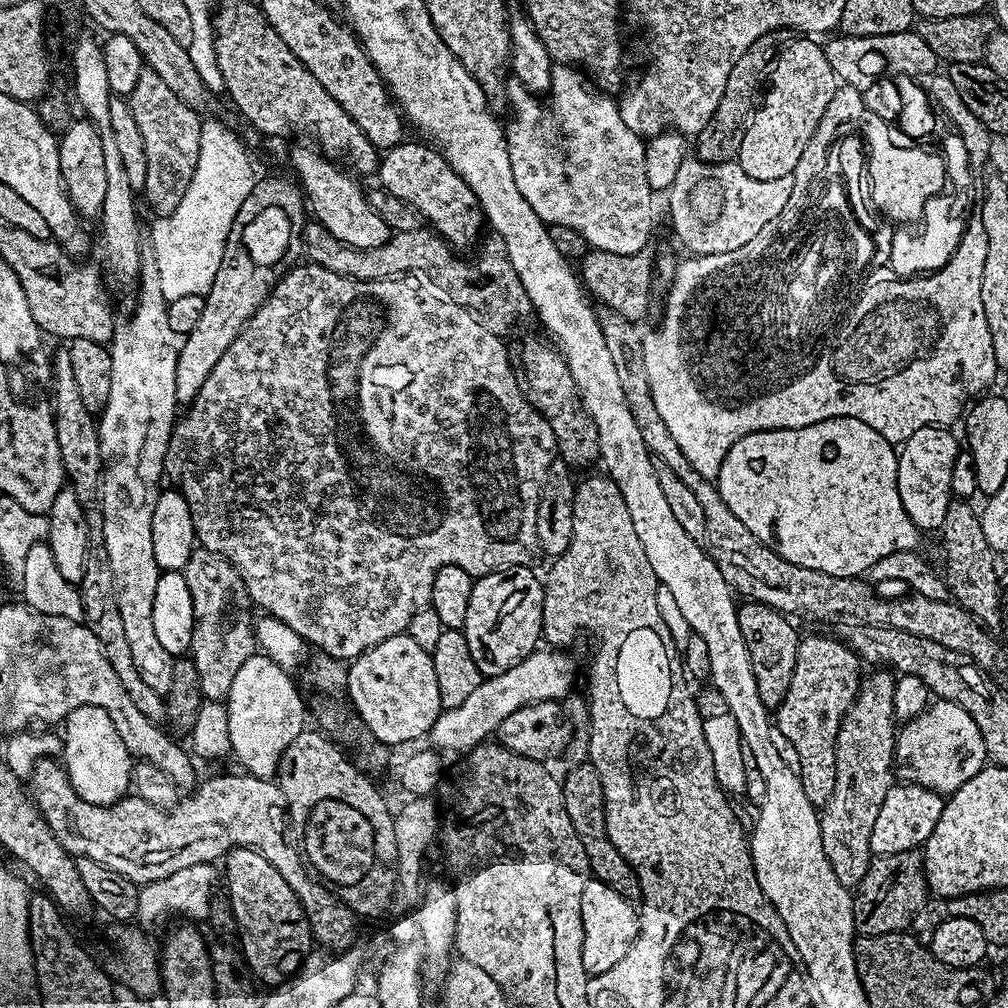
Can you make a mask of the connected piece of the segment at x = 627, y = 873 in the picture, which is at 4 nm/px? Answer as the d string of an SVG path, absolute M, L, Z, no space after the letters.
M590 762L576 764L565 776L562 776L560 789L566 806L566 814L570 814L570 823L578 838L582 838L582 850L586 850L588 871L595 879L601 880L610 890L622 894L622 898L633 902L640 900L640 879L636 872L618 854L614 842L606 834L606 818L604 817L604 795L602 794L602 778L598 778L598 770Z

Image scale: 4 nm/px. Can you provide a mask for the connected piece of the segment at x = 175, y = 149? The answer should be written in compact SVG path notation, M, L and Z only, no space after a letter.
M142 82L134 86L126 99L134 114L134 122L138 122L142 142L146 146L146 182L142 196L148 199L148 208L153 212L151 215L159 218L174 214L174 210L178 210L178 202L182 202L184 192L192 181L192 175L198 166L202 120L167 86L159 82L151 83Z

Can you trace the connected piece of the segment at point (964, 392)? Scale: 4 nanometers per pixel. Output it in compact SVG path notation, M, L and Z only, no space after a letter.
M982 219L973 220L969 227L969 233L963 241L963 247L956 255L956 260L952 260L952 264L948 264L948 268L944 268L944 272L940 272L940 276L933 274L930 278L924 280L916 280L915 282L880 284L880 288L867 289L864 297L860 299L860 308L856 308L856 312L852 312L852 320L848 320L848 324L844 324L844 332L840 332L840 340L836 340L836 344L832 344L832 352L828 352L828 356L824 356L824 360L820 360L820 364L816 364L816 368L812 368L812 372L808 372L808 376L800 376L800 380L796 380L796 384L792 384L792 388L772 388L772 380L776 380L776 376L788 376L788 372L772 372L772 368L788 368L788 356L784 356L784 360L776 360L776 344L784 344L784 336L800 336L800 340L804 340L804 328L808 328L808 320L804 320L804 264L756 264L756 256L760 256L760 248L756 248L756 244L746 242L738 250L730 250L726 254L706 254L705 256L692 256L688 261L681 263L676 269L675 276L672 277L667 285L668 297L664 300L664 317L660 320L660 332L652 332L643 337L644 341L644 361L646 362L646 378L650 386L650 394L654 398L654 406L658 406L658 414L662 418L662 422L666 422L666 430L670 430L670 434L674 436L674 442L678 442L678 450L682 450L682 454L686 454L686 458L690 462L690 466L698 475L705 478L714 478L720 473L722 462L726 458L726 454L730 450L730 446L734 446L734 442L738 442L743 436L749 436L755 432L765 432L766 430L782 430L783 428L801 428L802 426L810 426L817 424L823 420L829 420L835 416L849 416L850 418L858 418L862 422L866 422L866 426L874 426L874 430L878 430L878 434L882 434L882 438L886 438L893 446L903 445L905 440L910 438L910 434L914 434L914 430L922 430L923 428L934 428L937 426L952 426L956 419L961 419L962 413L965 411L966 403L964 399L967 396L975 397L977 394L983 393L992 384L992 379L998 373L998 365L994 358L994 346L990 342L990 326L986 326L986 310L982 310L982 273L986 264L987 255L987 239L986 230L984 230Z

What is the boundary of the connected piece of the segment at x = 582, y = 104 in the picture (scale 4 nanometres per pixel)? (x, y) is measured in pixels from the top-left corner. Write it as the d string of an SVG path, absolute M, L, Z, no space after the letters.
M553 67L551 91L547 97L547 100L549 99L548 108L543 108L539 104L541 101L535 95L529 93L520 83L512 82L507 85L506 104L510 112L512 108L512 121L507 121L506 135L508 137L510 166L514 170L514 182L518 182L518 190L522 194L522 198L526 198L526 202L530 202L534 214L538 214L538 218L545 224L549 226L553 224L570 226L574 230L578 230L593 249L610 251L613 254L633 255L635 252L649 247L650 241L648 239L652 236L652 196L654 196L654 189L648 185L648 179L646 178L646 166L644 165L646 144L641 137L634 134L634 130L630 130L630 126L626 126L626 122L622 122L619 103L615 99L611 100L608 97L611 95L607 91L601 90L595 83L589 80L588 84L587 79L589 80L589 77L579 67Z

